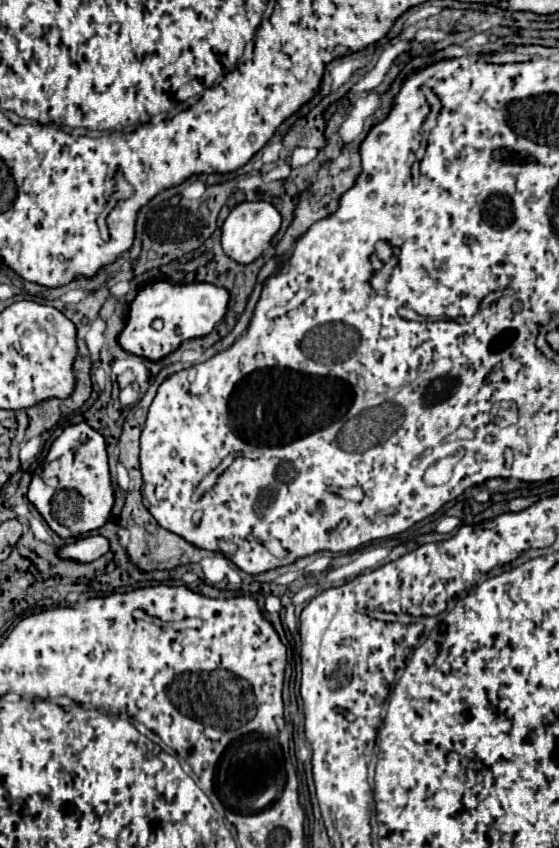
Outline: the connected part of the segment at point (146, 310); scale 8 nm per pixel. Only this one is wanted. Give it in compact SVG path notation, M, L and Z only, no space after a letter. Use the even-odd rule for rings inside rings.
M155 279L137 289L135 299L129 303L125 315L125 327L117 335L117 343L139 357L157 361L179 347L179 343L191 337L203 337L213 331L213 327L223 319L227 311L227 289L211 283L169 283L169 279ZM153 319L163 319L163 329L155 331L151 327Z

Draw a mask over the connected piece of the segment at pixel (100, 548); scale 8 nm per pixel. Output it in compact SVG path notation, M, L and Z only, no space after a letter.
M91 535L91 537L81 537L71 543L61 545L57 549L57 557L77 561L77 563L91 563L97 557L101 557L103 553L107 553L107 549L109 549L109 543L105 537Z

